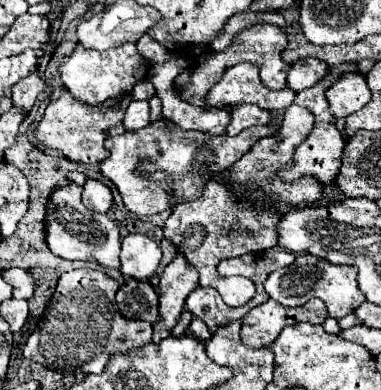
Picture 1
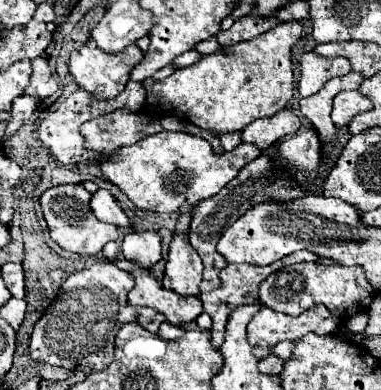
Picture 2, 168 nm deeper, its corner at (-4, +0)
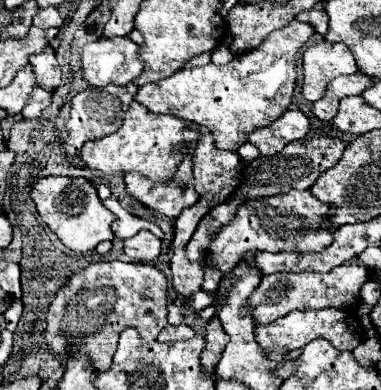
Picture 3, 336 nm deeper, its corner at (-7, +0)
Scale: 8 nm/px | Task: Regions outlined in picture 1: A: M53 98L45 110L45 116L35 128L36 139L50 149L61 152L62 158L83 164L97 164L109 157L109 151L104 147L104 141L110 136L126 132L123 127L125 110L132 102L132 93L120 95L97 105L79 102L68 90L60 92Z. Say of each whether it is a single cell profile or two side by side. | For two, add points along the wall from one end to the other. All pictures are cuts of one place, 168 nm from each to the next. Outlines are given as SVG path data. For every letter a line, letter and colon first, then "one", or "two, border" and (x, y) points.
A: one

